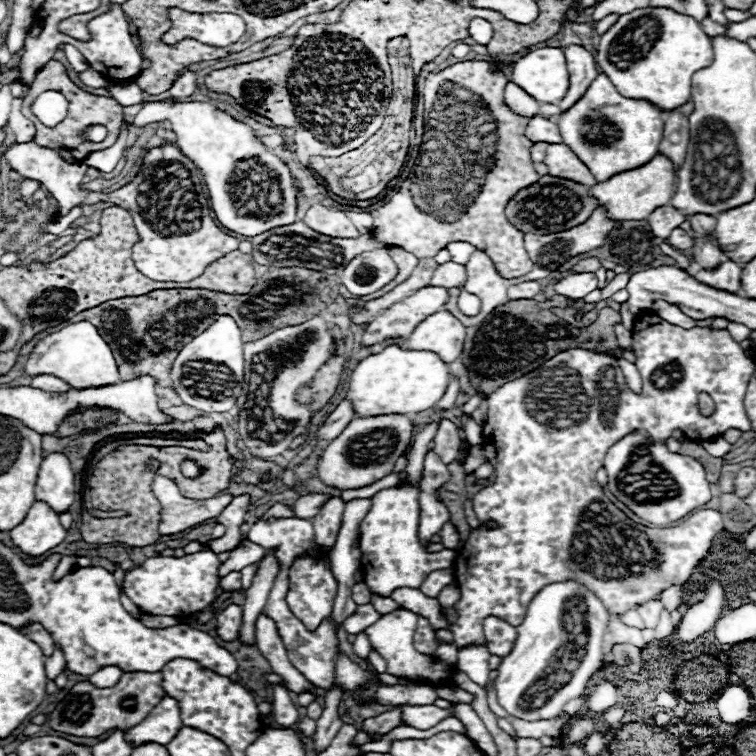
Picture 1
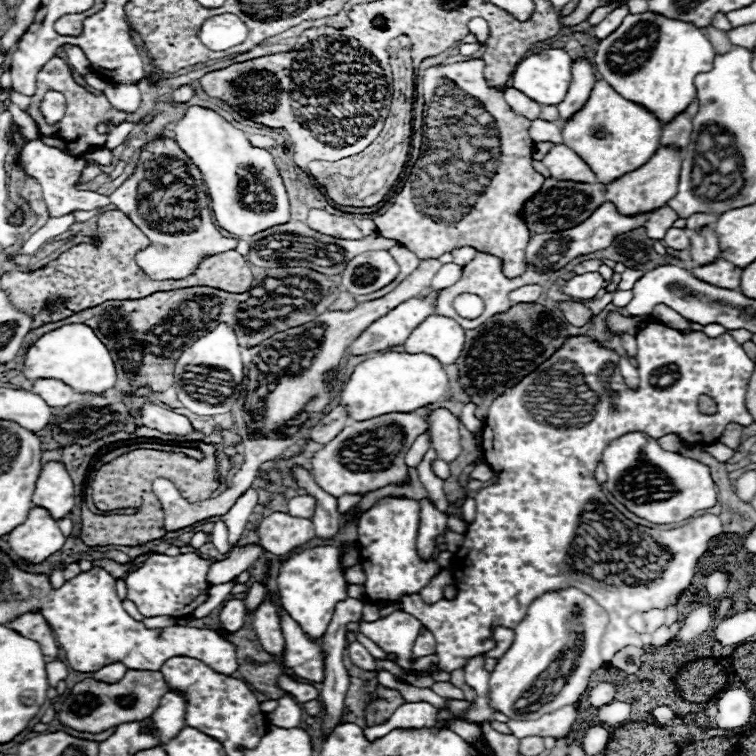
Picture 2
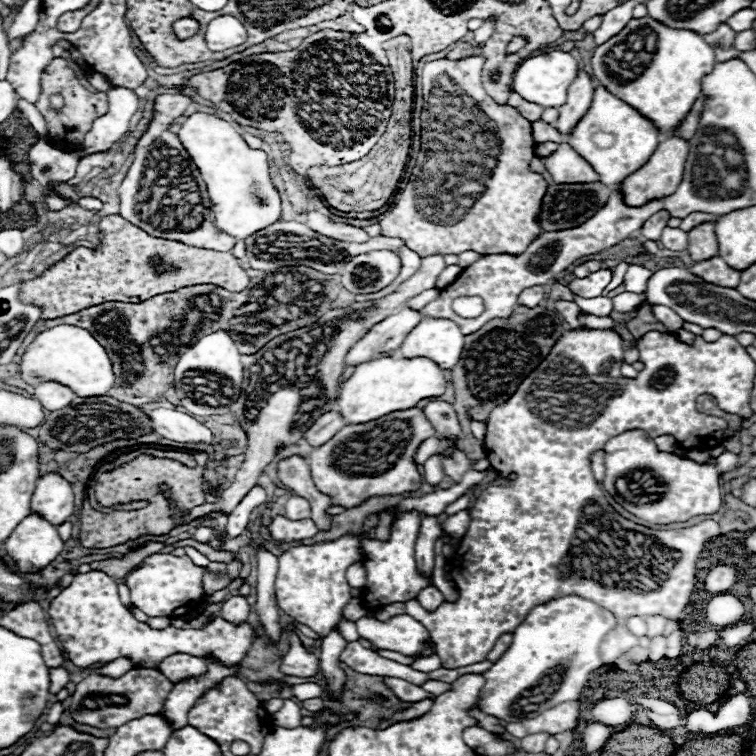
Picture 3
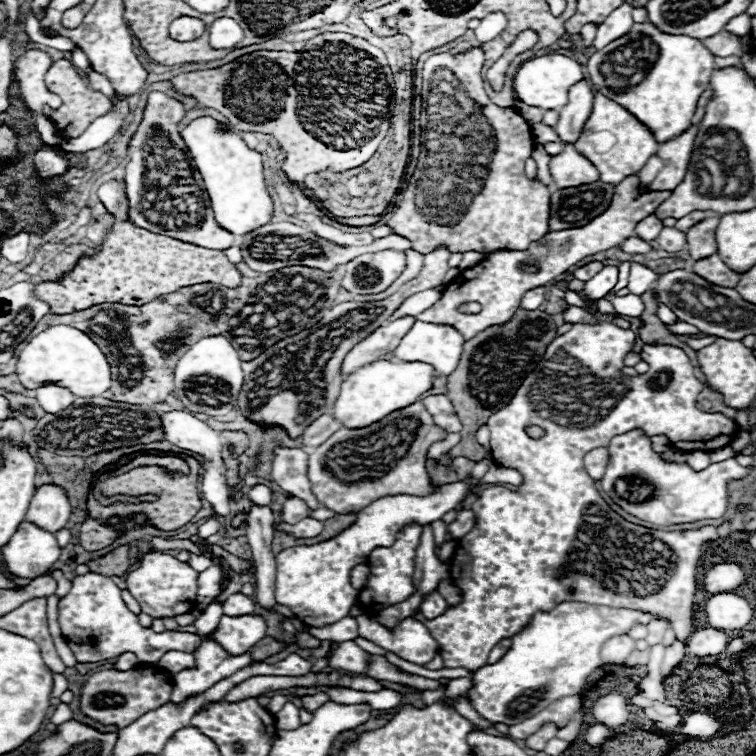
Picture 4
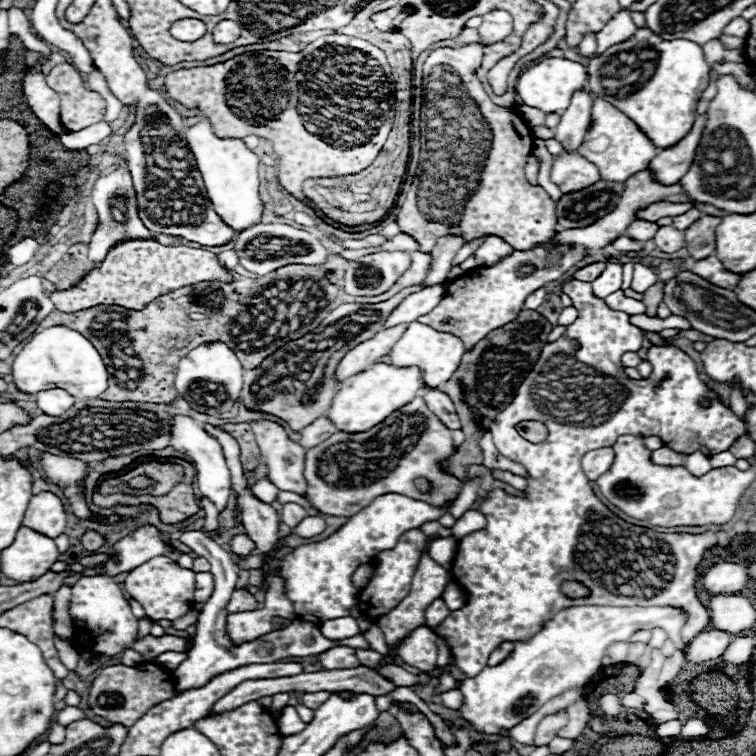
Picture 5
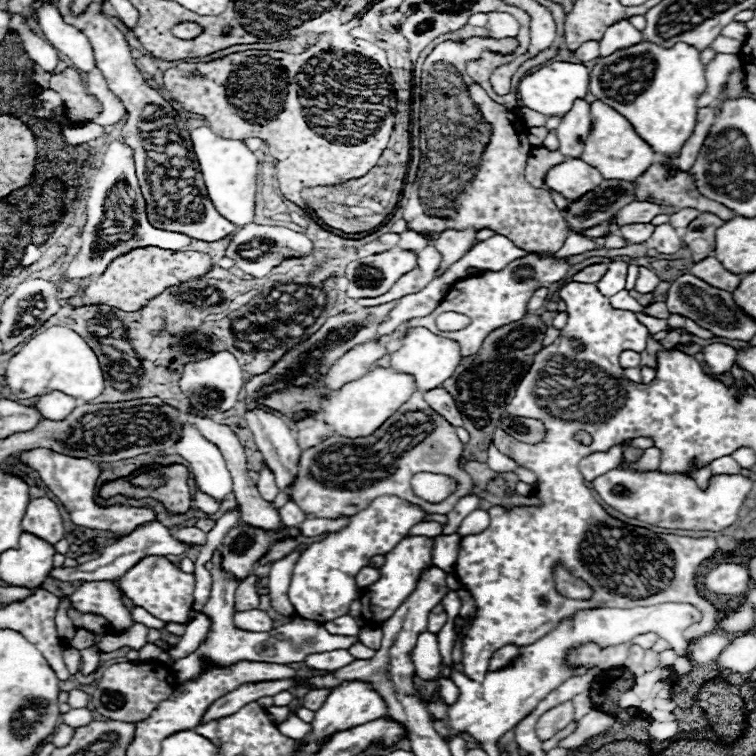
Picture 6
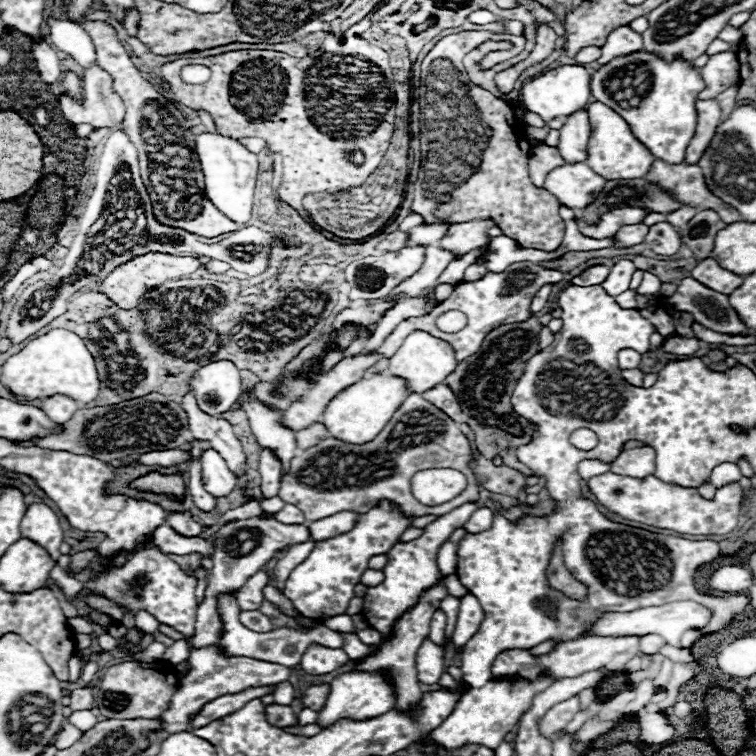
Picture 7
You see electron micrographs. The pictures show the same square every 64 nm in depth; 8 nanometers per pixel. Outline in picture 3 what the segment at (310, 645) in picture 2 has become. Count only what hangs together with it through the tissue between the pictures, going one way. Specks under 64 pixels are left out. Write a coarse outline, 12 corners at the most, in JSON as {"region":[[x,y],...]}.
{"region":[[288,624],[288,652],[280,670],[286,676],[316,676],[320,666]]}

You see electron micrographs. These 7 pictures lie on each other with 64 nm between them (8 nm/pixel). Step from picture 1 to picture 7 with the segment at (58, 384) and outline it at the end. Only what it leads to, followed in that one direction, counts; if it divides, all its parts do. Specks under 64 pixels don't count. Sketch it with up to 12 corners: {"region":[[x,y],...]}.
{"region":[[62,394],[42,398],[40,408],[64,424],[78,410],[72,398]]}

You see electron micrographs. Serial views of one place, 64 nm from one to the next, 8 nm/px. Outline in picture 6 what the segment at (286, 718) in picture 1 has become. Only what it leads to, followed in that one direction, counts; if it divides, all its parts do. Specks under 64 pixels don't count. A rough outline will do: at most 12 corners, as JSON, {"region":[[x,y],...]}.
{"region":[[296,714],[278,724],[278,730],[290,738],[304,738],[310,724]]}

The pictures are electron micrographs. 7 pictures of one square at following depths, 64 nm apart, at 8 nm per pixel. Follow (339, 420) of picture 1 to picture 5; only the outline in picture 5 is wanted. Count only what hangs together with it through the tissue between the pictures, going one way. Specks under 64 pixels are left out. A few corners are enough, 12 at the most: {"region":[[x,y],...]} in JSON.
{"region":[[322,416],[300,432],[300,444],[314,448],[336,432]]}

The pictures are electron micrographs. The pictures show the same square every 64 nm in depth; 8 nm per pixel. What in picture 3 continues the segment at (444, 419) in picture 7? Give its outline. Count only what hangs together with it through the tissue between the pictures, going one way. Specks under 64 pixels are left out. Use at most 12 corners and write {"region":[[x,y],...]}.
{"region":[[420,408],[348,424],[310,454],[334,506],[418,490]]}

